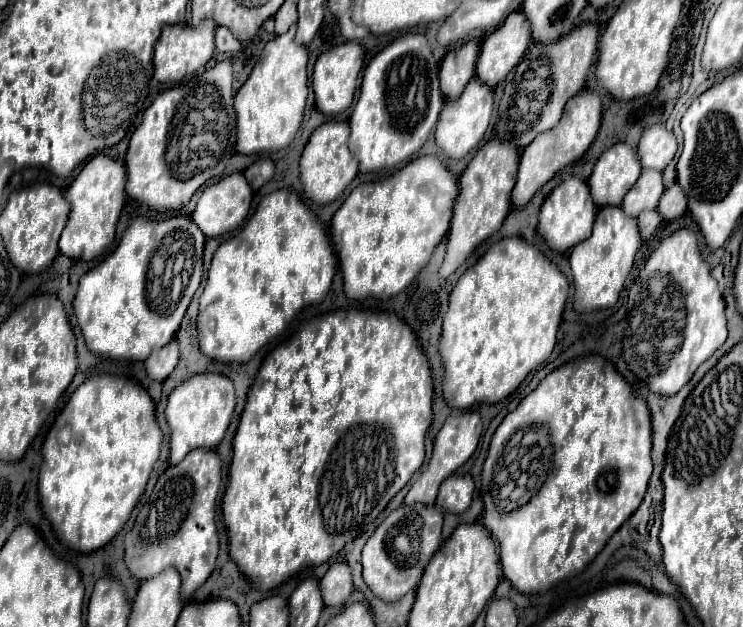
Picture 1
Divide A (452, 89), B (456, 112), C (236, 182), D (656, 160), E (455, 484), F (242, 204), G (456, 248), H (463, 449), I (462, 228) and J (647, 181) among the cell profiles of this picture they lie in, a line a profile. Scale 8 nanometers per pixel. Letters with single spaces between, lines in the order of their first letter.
A
B
C F
D
E
G I
H
J

